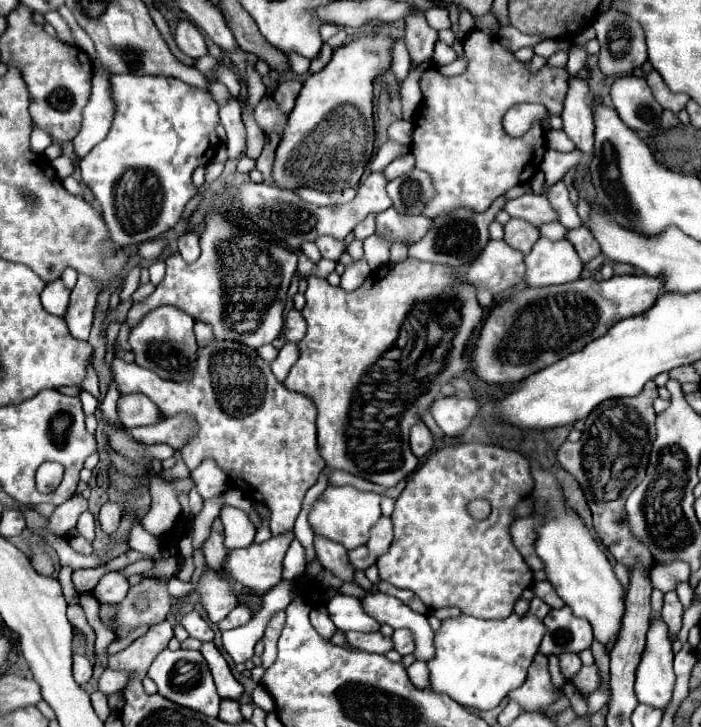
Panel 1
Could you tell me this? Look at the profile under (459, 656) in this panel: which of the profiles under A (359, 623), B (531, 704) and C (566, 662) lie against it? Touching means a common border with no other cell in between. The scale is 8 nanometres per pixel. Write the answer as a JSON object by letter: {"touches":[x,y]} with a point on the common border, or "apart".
{"A":"apart","B":{"touches":[526,676]},"C":"apart"}

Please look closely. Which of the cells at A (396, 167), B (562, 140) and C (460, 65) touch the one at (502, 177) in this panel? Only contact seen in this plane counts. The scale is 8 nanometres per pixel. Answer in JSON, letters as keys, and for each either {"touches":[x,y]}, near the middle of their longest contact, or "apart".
{"A":{"touches":[414,159]},"B":{"touches":[545,139]},"C":{"touches":[456,74]}}

